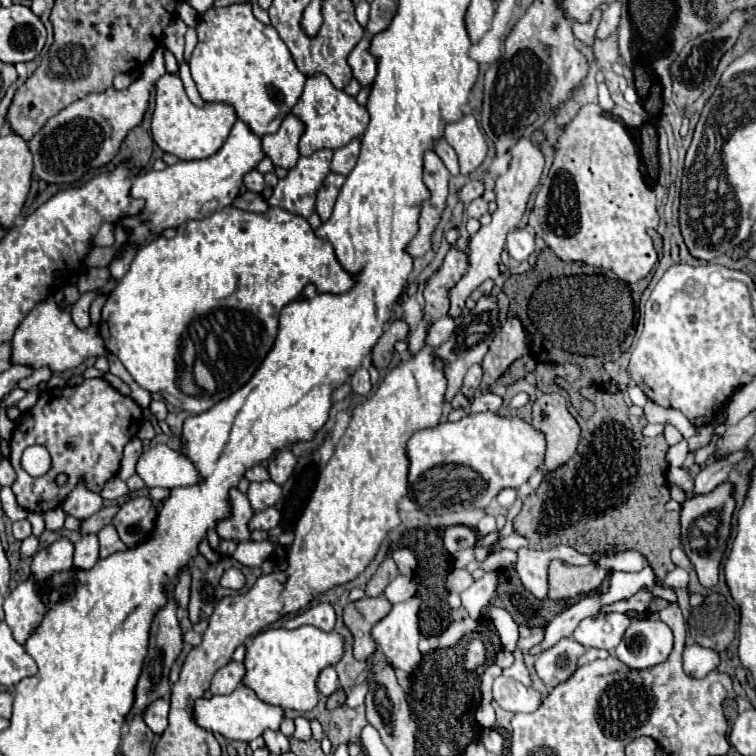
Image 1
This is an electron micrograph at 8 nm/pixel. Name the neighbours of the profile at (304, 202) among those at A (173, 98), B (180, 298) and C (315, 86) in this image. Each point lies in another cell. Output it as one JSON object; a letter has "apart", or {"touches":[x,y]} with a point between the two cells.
{"A":"apart","B":{"touches":[288,210]},"C":{"touches":[318,150]}}

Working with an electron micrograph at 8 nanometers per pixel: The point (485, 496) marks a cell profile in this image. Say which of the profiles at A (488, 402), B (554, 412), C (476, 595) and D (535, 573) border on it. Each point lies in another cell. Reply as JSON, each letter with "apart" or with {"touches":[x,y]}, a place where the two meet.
{"A":{"touches":[482,412]},"B":{"touches":[545,440]},"C":"apart","D":"apart"}

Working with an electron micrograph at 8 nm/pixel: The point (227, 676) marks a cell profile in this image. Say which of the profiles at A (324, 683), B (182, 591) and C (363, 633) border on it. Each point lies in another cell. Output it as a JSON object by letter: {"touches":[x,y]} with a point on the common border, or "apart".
{"A":"apart","B":"apart","C":"apart"}

